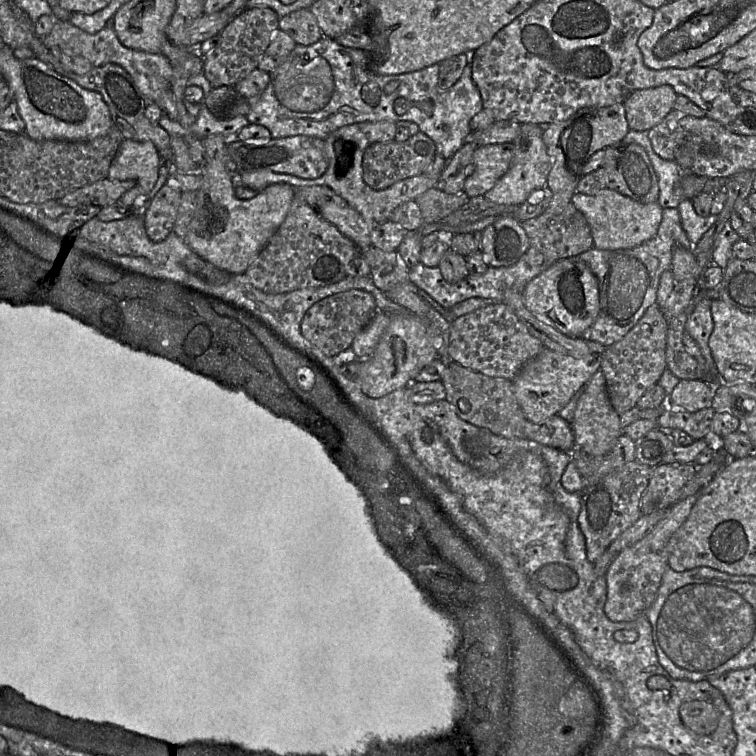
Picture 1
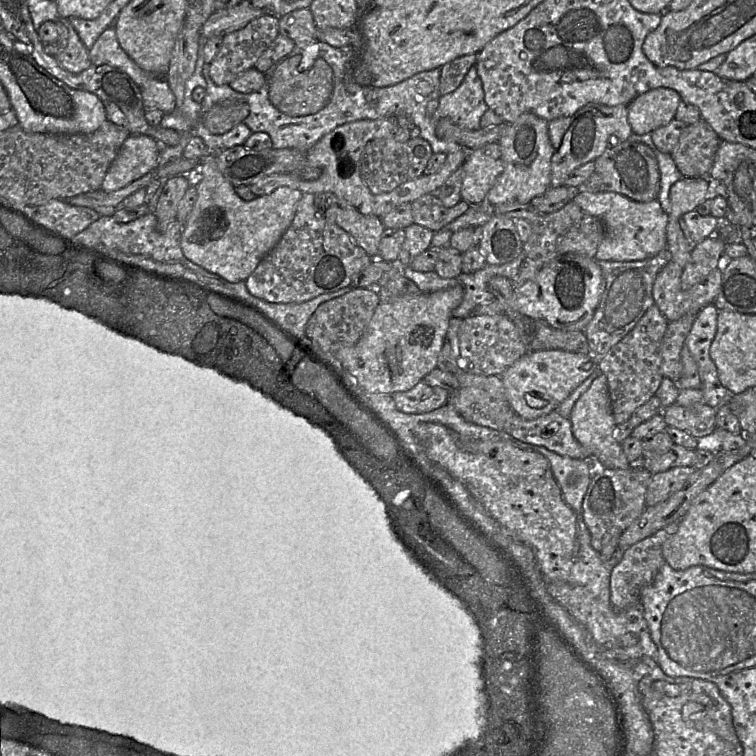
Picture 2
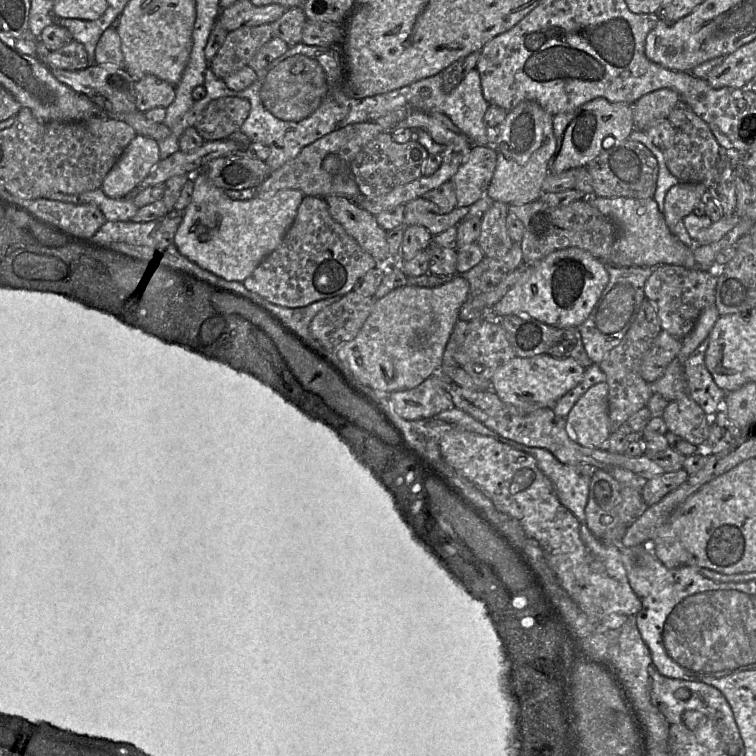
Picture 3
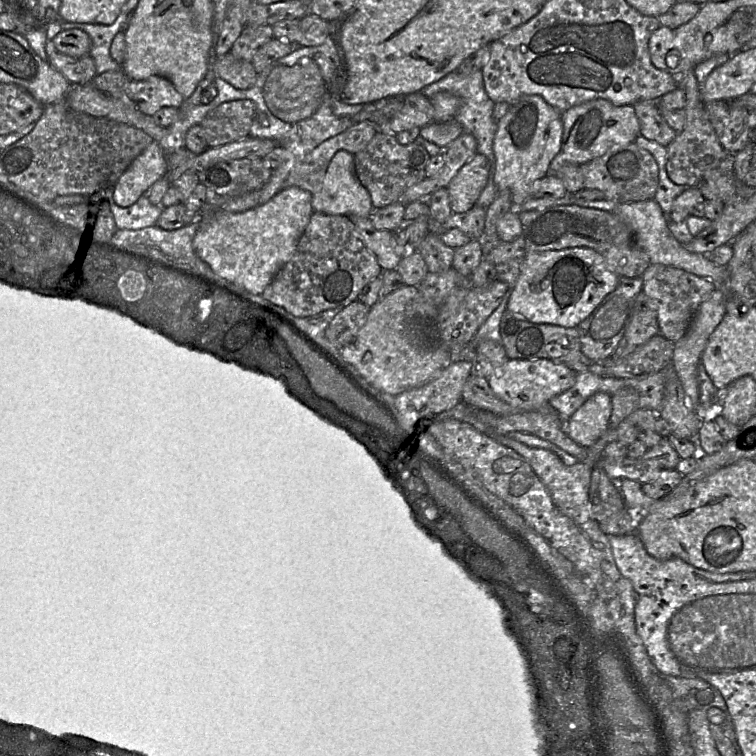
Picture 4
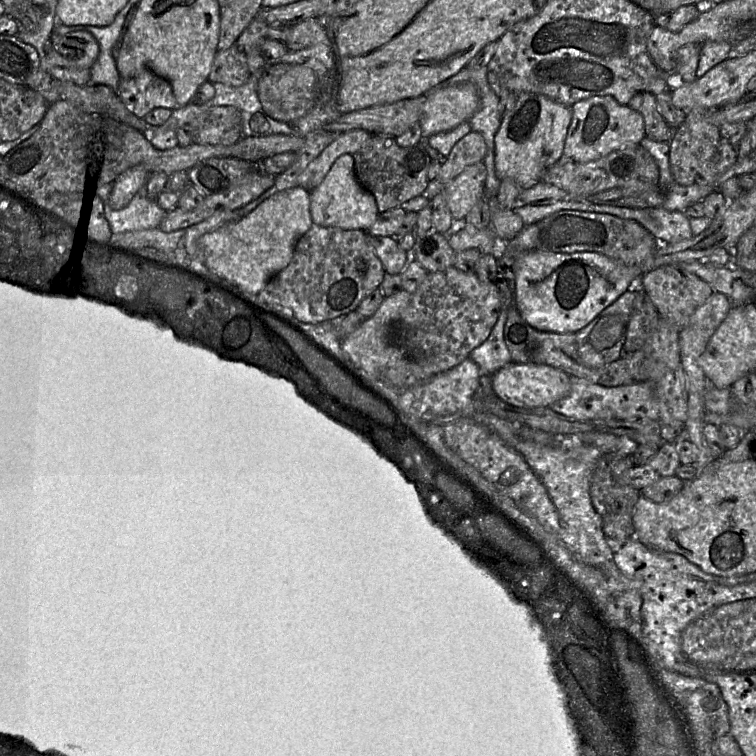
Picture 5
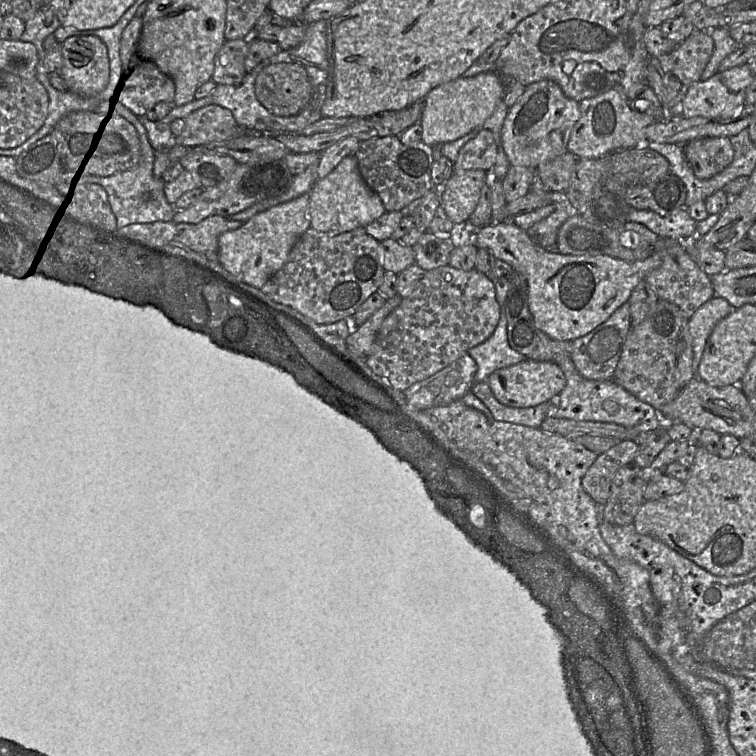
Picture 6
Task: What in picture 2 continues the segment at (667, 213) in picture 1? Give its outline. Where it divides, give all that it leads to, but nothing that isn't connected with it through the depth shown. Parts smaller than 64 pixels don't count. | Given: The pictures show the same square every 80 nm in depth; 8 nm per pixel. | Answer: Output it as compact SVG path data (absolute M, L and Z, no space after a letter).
M668 249L640 261L597 261L602 270L605 288L593 318L583 331L594 357L604 356L635 327L648 308L655 304L652 292L654 281L669 261Z

